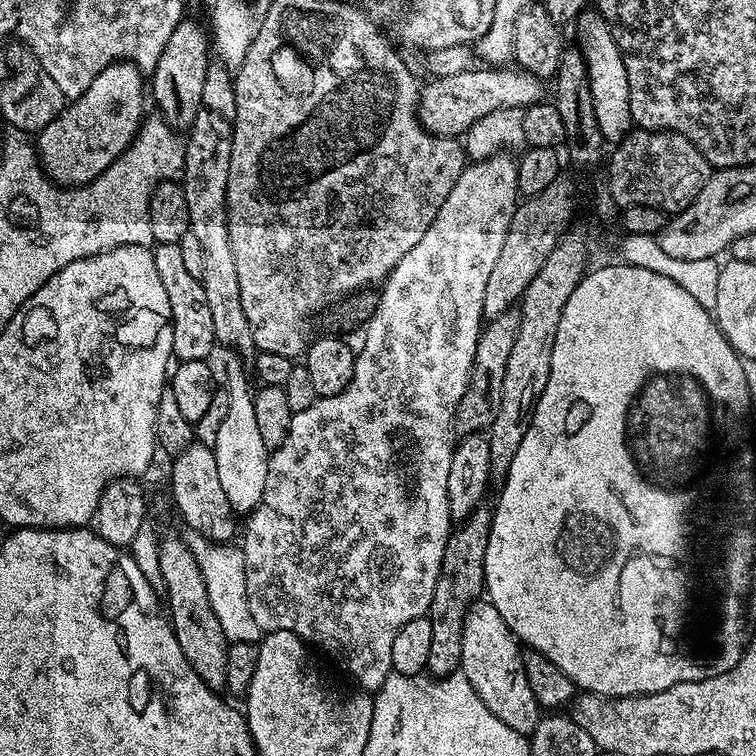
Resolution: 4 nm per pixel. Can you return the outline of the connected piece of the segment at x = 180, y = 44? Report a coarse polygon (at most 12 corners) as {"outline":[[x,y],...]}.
{"outline":[[185,18],[150,74],[159,115],[191,129],[210,32]]}

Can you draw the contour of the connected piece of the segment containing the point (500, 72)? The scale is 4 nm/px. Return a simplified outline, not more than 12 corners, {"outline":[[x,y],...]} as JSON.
{"outline":[[473,66],[420,88],[434,136],[459,137],[486,114],[545,99],[516,66]]}

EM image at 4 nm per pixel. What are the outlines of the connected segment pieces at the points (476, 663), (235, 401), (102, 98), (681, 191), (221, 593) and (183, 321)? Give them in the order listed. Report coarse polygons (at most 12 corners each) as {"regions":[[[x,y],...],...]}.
{"regions":[[[477,600],[462,630],[460,672],[510,729],[530,734],[542,709],[522,645]],[[232,358],[226,418],[210,445],[233,513],[262,502],[270,449]],[[104,68],[40,130],[61,186],[98,178],[145,119],[146,80]],[[634,128],[606,189],[620,208],[681,212],[712,173],[677,132]],[[196,534],[192,556],[229,642],[262,633],[246,602],[243,551]],[[179,244],[152,257],[170,298],[172,355],[208,360],[217,347],[206,290]]]}

